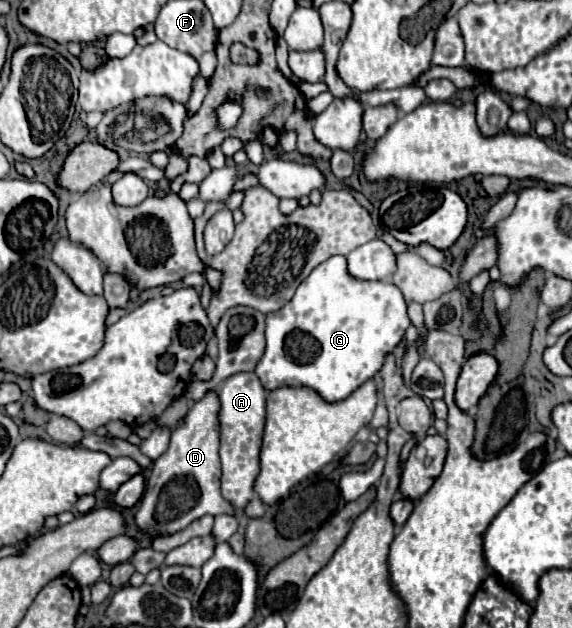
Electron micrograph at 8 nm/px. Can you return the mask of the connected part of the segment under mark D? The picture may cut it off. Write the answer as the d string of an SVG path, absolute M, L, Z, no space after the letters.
M209 390L199 402L193 402L189 412L183 418L183 424L179 424L171 432L171 442L165 454L161 454L149 472L145 494L141 498L139 512L135 516L135 522L143 532L147 532L151 538L161 534L173 534L183 530L187 524L191 524L195 518L201 518L205 514L217 516L217 514L235 514L235 508L221 496L219 480L221 480L221 462L219 462L219 396L217 392Z

